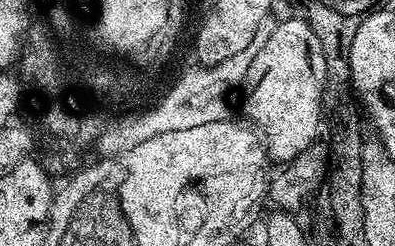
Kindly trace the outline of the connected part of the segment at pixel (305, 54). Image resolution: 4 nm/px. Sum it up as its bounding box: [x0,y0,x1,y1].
[242,16,326,162]

